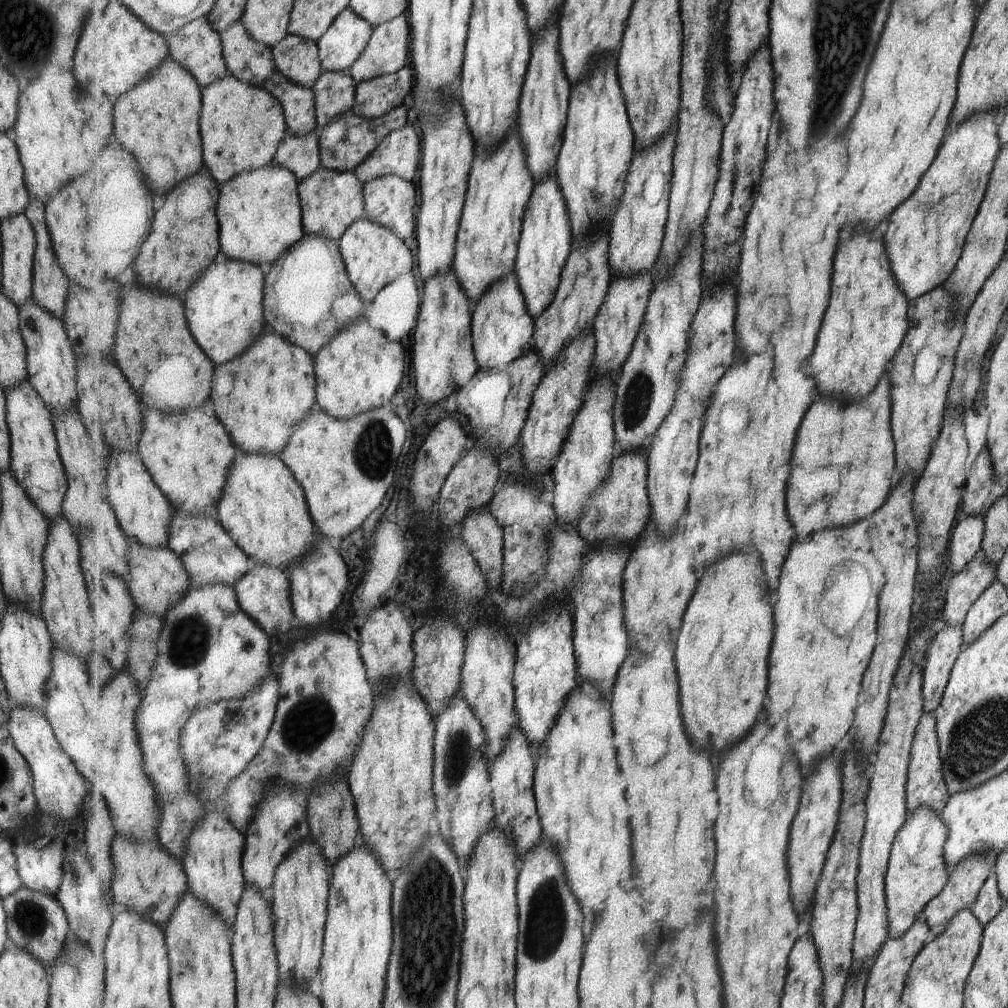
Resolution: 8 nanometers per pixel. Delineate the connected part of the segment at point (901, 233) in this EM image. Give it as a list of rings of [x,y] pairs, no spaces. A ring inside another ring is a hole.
[[[987,110],[977,112],[959,126],[949,126],[949,136],[943,142],[943,150],[939,150],[939,158],[935,158],[935,166],[923,174],[923,188],[919,182],[919,190],[915,190],[915,194],[891,214],[883,242],[887,242],[887,254],[891,254],[895,278],[899,278],[899,286],[903,286],[907,300],[942,286],[955,267],[999,154],[999,118],[995,110]]]

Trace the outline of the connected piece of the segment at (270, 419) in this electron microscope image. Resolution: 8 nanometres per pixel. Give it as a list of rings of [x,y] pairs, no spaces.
[[[265,330],[257,342],[253,342],[245,356],[215,370],[213,402],[217,406],[219,420],[231,430],[233,442],[247,454],[281,454],[289,438],[311,412],[317,402],[317,380],[313,356],[301,350],[301,346],[289,344],[279,334],[267,334]]]

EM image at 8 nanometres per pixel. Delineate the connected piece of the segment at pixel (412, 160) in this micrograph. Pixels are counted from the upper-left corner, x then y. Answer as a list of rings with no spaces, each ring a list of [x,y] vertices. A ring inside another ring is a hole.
[[[407,124],[401,130],[391,132],[378,150],[375,150],[375,153],[354,172],[363,185],[387,174],[415,180],[419,170],[419,158],[421,158],[421,138],[417,130]]]

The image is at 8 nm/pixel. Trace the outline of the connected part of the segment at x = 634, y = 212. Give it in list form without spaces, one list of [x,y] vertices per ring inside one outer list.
[[[678,126],[666,137],[635,152],[627,178],[626,194],[613,218],[611,234],[610,264],[612,278],[631,276],[637,272],[653,270],[662,253],[670,214],[670,198],[675,172],[675,150],[678,149]]]

